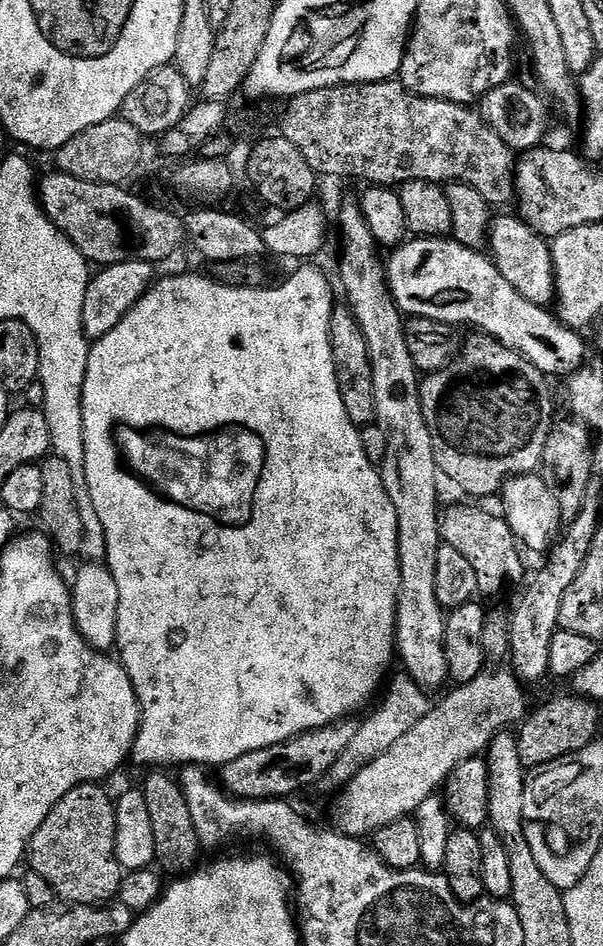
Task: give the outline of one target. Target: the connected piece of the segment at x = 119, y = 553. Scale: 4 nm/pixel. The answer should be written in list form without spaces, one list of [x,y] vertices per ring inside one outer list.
[[[168,276],[165,280],[157,279],[148,293],[124,315],[122,322],[118,322],[118,326],[114,326],[110,334],[95,341],[88,353],[88,369],[82,394],[82,422],[86,446],[83,474],[88,483],[90,498],[94,502],[94,510],[98,510],[98,518],[102,522],[108,547],[106,565],[117,580],[118,592],[121,594],[115,645],[118,651],[120,650],[118,659],[127,670],[136,696],[140,700],[142,719],[140,733],[136,735],[136,742],[132,745],[132,756],[144,764],[152,764],[148,766],[223,766],[242,758],[242,754],[281,744],[302,732],[313,732],[315,728],[324,728],[327,724],[351,717],[356,714],[352,712],[358,711],[376,691],[381,691],[386,680],[384,675],[387,674],[392,660],[394,664],[394,657],[397,655],[396,607],[400,593],[398,514],[394,510],[394,502],[390,502],[390,494],[386,494],[379,467],[375,463],[372,465],[372,460],[364,449],[364,440],[360,437],[361,429],[351,421],[346,410],[335,356],[332,353],[332,315],[328,312],[240,312],[240,308],[244,308],[244,304],[252,304],[252,300],[260,300],[260,296],[252,296],[252,288],[237,287],[232,282],[219,284],[208,276]]]

